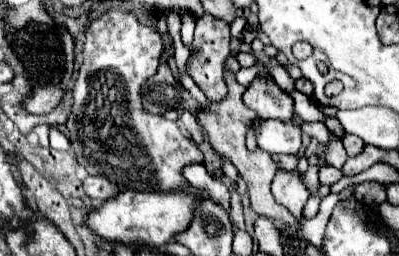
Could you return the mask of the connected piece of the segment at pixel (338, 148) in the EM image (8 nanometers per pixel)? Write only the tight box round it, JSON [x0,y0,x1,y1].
[325,138,347,170]

